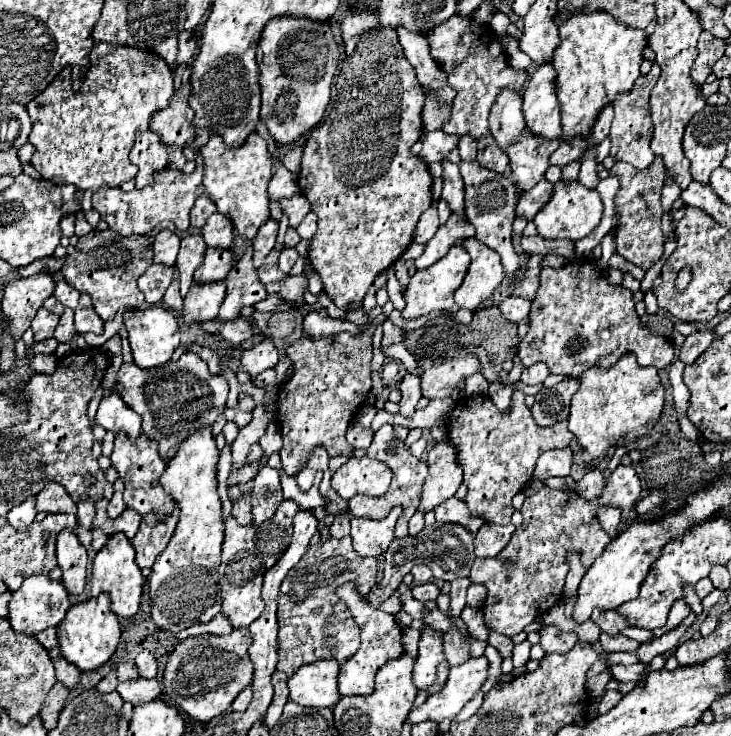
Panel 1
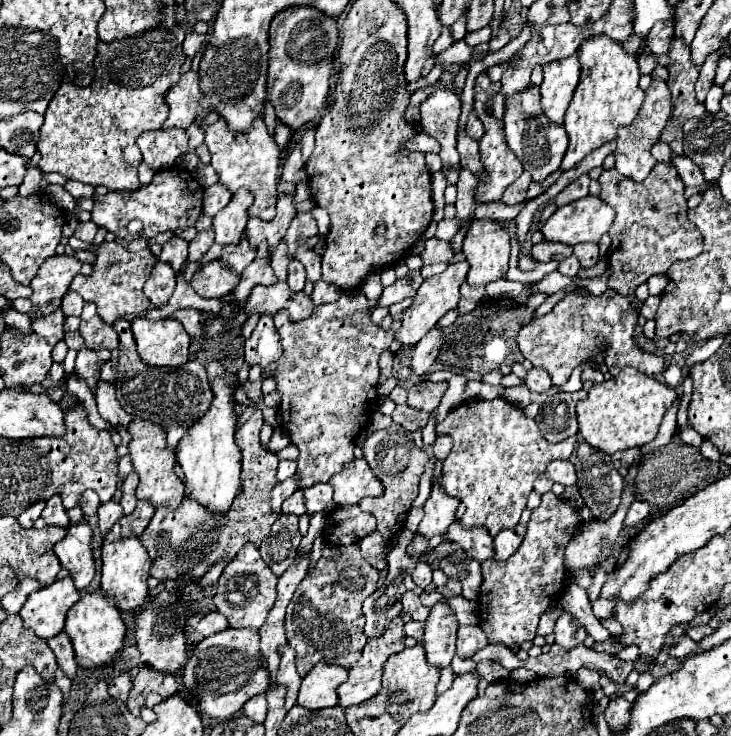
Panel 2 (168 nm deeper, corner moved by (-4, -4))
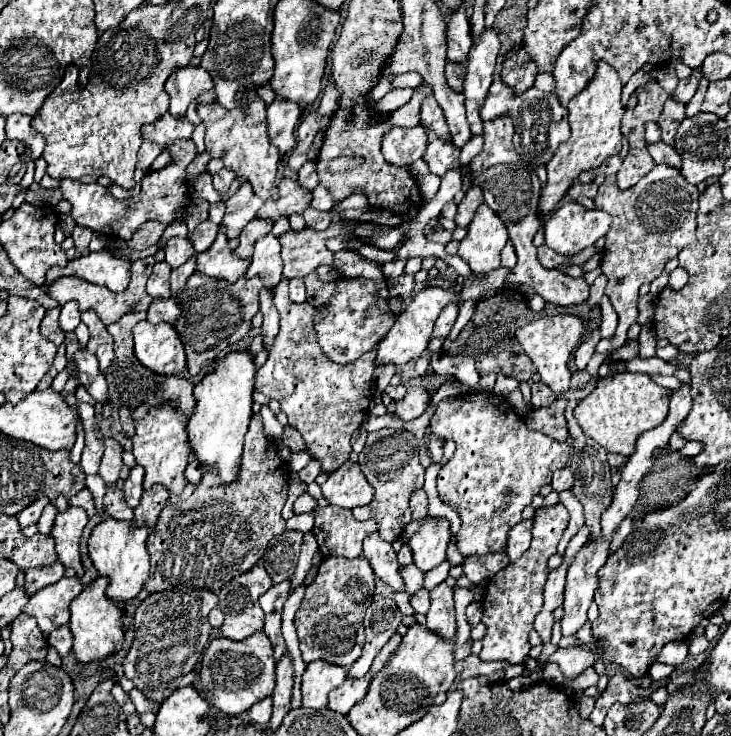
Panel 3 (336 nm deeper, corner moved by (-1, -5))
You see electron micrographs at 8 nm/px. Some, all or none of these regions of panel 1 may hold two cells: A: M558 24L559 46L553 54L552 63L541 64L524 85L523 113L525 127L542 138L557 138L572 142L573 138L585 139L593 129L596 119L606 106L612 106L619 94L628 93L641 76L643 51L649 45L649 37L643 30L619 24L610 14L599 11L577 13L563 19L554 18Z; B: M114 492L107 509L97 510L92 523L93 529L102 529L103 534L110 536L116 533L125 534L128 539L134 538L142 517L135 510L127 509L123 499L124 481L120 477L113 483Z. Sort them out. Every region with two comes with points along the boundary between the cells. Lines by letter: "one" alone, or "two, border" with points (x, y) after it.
A: two, border (552, 63), (556, 73), (558, 91), (556, 97), (560, 107), (561, 138)
B: two, border (107, 509), (107, 515), (112, 518), (119, 516), (127, 509)

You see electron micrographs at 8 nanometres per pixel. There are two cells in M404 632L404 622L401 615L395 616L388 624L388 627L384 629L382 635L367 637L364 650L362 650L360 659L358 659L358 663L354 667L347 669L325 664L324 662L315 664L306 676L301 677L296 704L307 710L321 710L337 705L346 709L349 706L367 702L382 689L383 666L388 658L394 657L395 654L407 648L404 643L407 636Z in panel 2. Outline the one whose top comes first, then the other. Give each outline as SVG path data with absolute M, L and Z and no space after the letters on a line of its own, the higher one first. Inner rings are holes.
M401 615L395 616L393 620L388 624L388 627L384 629L382 635L377 637L367 637L364 650L358 663L354 667L348 669L348 679L338 686L338 705L343 708L349 708L349 706L355 706L367 702L370 698L376 696L380 689L382 689L382 676L383 666L390 657L394 657L395 654L402 652L406 647L404 643L407 637L404 634L404 622Z
M320 662L301 677L296 704L307 710L321 710L338 705L337 689L348 679L348 669Z

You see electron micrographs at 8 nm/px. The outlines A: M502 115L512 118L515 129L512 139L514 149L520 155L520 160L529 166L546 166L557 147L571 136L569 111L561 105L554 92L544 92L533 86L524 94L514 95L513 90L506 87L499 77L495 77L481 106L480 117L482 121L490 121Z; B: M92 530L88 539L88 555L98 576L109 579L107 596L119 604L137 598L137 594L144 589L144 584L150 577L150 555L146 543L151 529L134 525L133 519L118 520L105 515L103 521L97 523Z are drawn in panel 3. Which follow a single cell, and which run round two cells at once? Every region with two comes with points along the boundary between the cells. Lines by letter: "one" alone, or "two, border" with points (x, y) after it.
A: one
B: one

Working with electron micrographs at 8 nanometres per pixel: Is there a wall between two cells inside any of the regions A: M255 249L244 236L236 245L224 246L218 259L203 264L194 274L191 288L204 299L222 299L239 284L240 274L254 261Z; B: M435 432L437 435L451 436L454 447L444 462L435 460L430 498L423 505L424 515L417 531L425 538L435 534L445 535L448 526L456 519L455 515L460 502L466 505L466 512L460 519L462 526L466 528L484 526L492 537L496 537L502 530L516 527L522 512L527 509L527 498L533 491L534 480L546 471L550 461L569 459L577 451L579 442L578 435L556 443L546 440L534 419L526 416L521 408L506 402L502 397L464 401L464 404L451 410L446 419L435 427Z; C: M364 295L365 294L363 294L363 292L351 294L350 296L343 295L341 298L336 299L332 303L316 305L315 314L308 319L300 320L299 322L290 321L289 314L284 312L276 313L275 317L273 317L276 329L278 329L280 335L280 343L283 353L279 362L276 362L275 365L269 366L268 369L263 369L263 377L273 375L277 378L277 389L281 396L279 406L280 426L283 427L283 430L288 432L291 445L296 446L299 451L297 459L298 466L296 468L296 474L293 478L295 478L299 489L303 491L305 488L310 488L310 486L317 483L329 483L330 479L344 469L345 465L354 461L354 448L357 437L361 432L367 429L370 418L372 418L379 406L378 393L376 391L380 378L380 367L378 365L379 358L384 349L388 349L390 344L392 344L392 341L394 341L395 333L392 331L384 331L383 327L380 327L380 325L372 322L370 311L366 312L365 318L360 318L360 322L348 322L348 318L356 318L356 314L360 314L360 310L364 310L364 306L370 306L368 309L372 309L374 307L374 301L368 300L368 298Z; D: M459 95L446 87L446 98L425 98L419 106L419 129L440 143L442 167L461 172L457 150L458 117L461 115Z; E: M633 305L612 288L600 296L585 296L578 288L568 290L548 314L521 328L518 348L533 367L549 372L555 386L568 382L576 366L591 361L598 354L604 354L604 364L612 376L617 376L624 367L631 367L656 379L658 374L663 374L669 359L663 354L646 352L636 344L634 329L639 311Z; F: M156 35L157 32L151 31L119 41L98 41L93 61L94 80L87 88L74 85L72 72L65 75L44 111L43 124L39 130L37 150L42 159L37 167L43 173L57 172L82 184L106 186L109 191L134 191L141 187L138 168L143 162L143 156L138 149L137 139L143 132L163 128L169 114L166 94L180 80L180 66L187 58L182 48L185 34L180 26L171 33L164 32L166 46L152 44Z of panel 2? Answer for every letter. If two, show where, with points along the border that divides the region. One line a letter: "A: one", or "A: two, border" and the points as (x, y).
A: two, border (216, 259), (230, 272), (239, 275)
B: two, border (443, 462), (440, 478), (441, 484), (450, 495), (454, 495), (461, 501)
C: one
D: one
E: one
F: one

